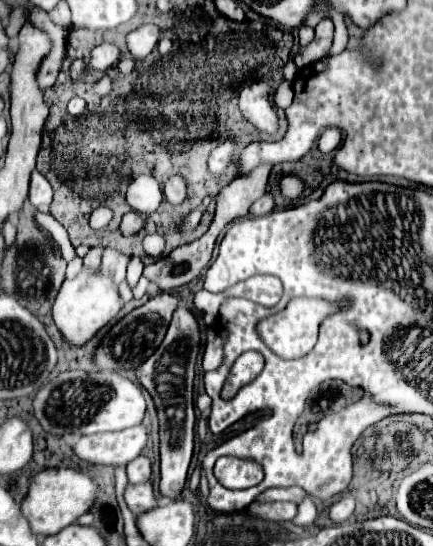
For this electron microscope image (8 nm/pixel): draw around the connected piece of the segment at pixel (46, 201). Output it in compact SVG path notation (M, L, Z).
M33 171L31 183L29 183L29 201L37 209L47 211L51 205L51 199L53 199L53 189L51 189L49 181L39 171Z

